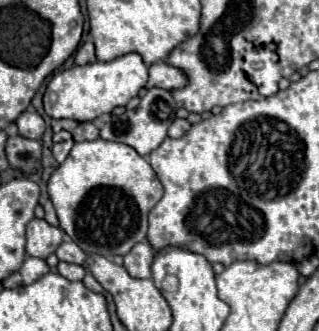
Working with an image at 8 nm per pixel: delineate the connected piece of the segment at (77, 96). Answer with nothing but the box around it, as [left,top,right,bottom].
[44,53,148,121]

